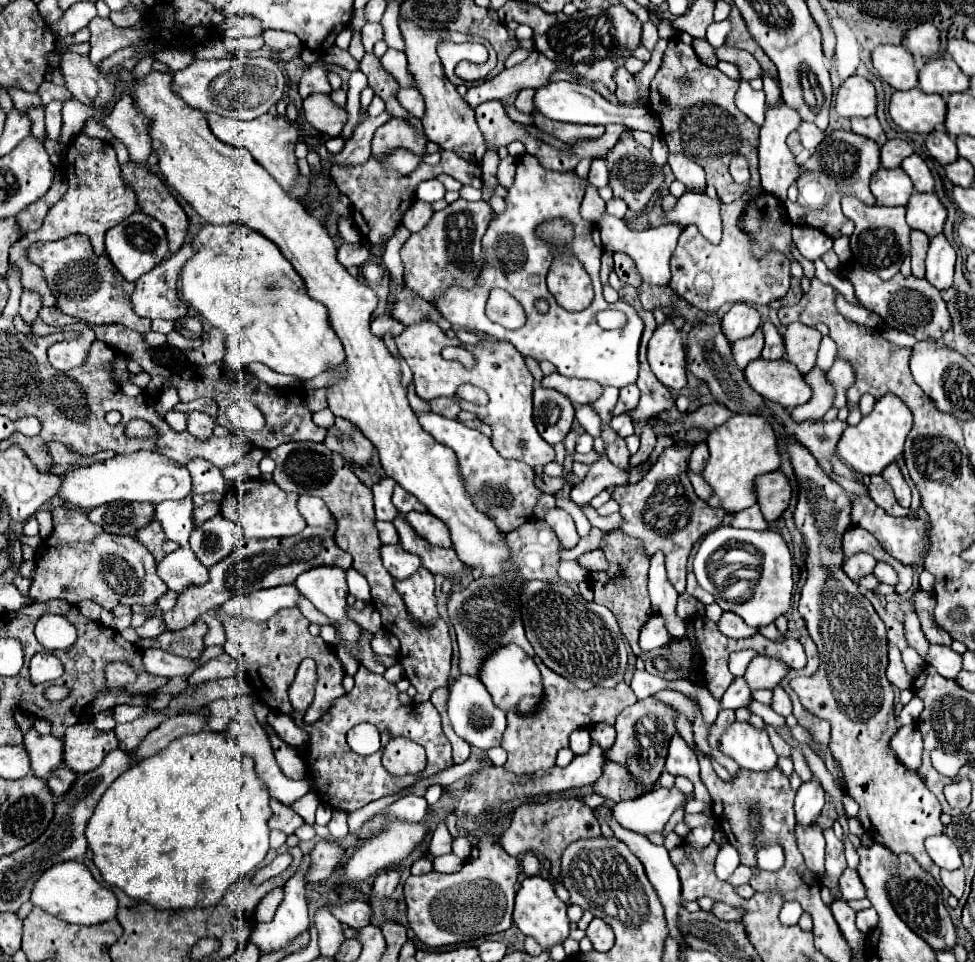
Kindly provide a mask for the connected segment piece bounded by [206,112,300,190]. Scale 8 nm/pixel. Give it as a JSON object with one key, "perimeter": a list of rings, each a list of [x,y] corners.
{"perimeter":[[[206,114],[208,118],[208,126],[214,132],[214,136],[218,140],[222,140],[224,144],[232,144],[238,148],[244,148],[252,154],[252,158],[266,168],[274,178],[278,178],[278,184],[284,190],[292,190],[296,188],[296,182],[300,178],[298,172],[298,162],[294,156],[294,146],[300,140],[300,130],[294,122],[288,122],[284,116],[278,114],[262,114],[260,118],[254,118],[250,122],[244,120],[234,120],[234,118],[224,118],[218,114]]]}

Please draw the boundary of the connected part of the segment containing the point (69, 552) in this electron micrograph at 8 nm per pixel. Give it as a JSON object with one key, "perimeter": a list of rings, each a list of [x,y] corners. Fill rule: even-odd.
{"perimeter":[[[54,508],[54,532],[36,550],[36,578],[28,596],[34,602],[62,598],[70,604],[92,600],[106,610],[118,604],[150,606],[162,598],[168,588],[156,574],[156,560],[136,538],[120,538],[88,522],[80,510]]]}

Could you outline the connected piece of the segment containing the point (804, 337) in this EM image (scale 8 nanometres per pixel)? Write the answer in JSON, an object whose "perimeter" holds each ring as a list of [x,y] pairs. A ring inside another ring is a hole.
{"perimeter":[[[800,322],[790,324],[784,332],[784,346],[786,346],[784,360],[792,362],[800,374],[808,374],[814,366],[820,340],[822,336],[816,328],[804,326]]]}

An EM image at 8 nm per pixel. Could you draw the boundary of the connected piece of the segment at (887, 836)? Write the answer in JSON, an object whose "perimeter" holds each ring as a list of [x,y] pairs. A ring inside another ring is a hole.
{"perimeter":[[[784,434],[778,436],[790,456],[790,464],[794,470],[794,476],[798,480],[798,502],[794,510],[794,524],[800,530],[806,546],[806,572],[808,580],[800,594],[800,614],[806,620],[808,632],[818,646],[820,666],[814,676],[810,678],[794,678],[790,682],[792,690],[798,694],[802,706],[812,712],[818,718],[824,718],[832,726],[832,740],[830,750],[834,760],[838,762],[842,774],[844,774],[844,792],[852,796],[860,804],[858,820],[862,822],[866,834],[874,838],[874,842],[890,848],[894,854],[908,852],[912,854],[920,866],[926,870],[930,868],[932,860],[926,854],[924,840],[928,836],[936,836],[944,832],[944,826],[940,822],[940,802],[938,798],[928,790],[924,780],[918,776],[918,772],[906,770],[898,758],[894,756],[890,748],[890,738],[896,734],[896,716],[894,716],[894,692],[892,684],[886,680],[886,666],[888,666],[888,636],[884,622],[878,618],[876,610],[872,608],[870,600],[864,598],[858,584],[852,582],[846,572],[842,570],[842,536],[850,526],[850,502],[846,492],[828,478],[828,474],[820,468],[816,458],[810,454],[806,446],[802,446],[798,440],[788,438]]]}

